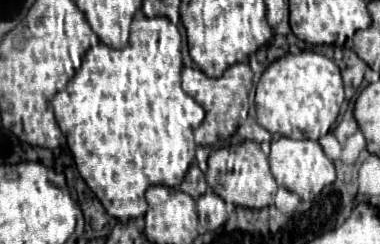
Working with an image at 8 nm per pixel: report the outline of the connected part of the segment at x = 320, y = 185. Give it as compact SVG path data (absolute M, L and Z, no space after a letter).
M280 137L272 141L272 151L270 151L270 169L278 185L286 187L288 191L300 195L304 201L314 199L326 185L334 183L336 179L336 167L334 161L326 157L318 141L296 141L288 137Z

